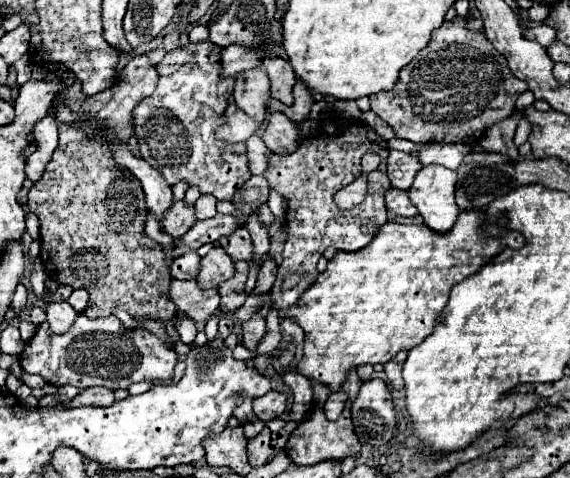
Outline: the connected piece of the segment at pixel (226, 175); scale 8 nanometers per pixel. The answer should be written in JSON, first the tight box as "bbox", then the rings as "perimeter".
{"bbox":[131,42,251,200],"perimeter":[[[191,42],[185,48],[171,50],[155,66],[159,74],[159,84],[155,92],[143,98],[141,104],[133,108],[131,120],[133,120],[133,130],[139,142],[141,156],[165,176],[169,186],[175,186],[177,182],[185,180],[189,186],[199,188],[201,194],[213,194],[217,200],[233,200],[235,192],[251,178],[251,172],[249,172],[245,143],[232,144],[215,138],[215,130],[223,122],[223,114],[229,106],[227,100],[233,94],[233,82],[235,82],[233,78],[221,78],[219,54],[221,54],[221,48],[207,42],[199,42],[199,44]]]}

